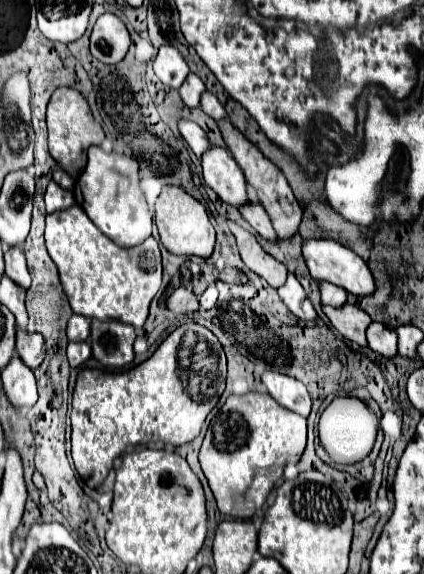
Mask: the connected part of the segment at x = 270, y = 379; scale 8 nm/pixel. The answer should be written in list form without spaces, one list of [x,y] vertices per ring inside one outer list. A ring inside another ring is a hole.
[[[263,372],[261,380],[277,404],[281,404],[287,410],[293,410],[305,418],[309,416],[311,398],[309,398],[307,388],[299,380],[279,374],[279,372]]]

